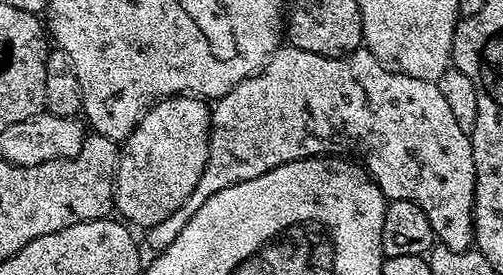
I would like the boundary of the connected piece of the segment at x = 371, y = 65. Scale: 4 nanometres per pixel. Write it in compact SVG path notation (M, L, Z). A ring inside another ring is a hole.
M365 46L340 57L279 47L258 75L249 76L213 101L208 162L200 182L196 182L196 190L188 198L190 212L196 214L212 194L260 178L260 174L276 170L276 166L309 156L346 153L370 173L387 201L416 202L428 214L437 243L457 252L467 251L474 244L474 159L469 135L452 118L452 109L435 81L412 78L387 68Z

